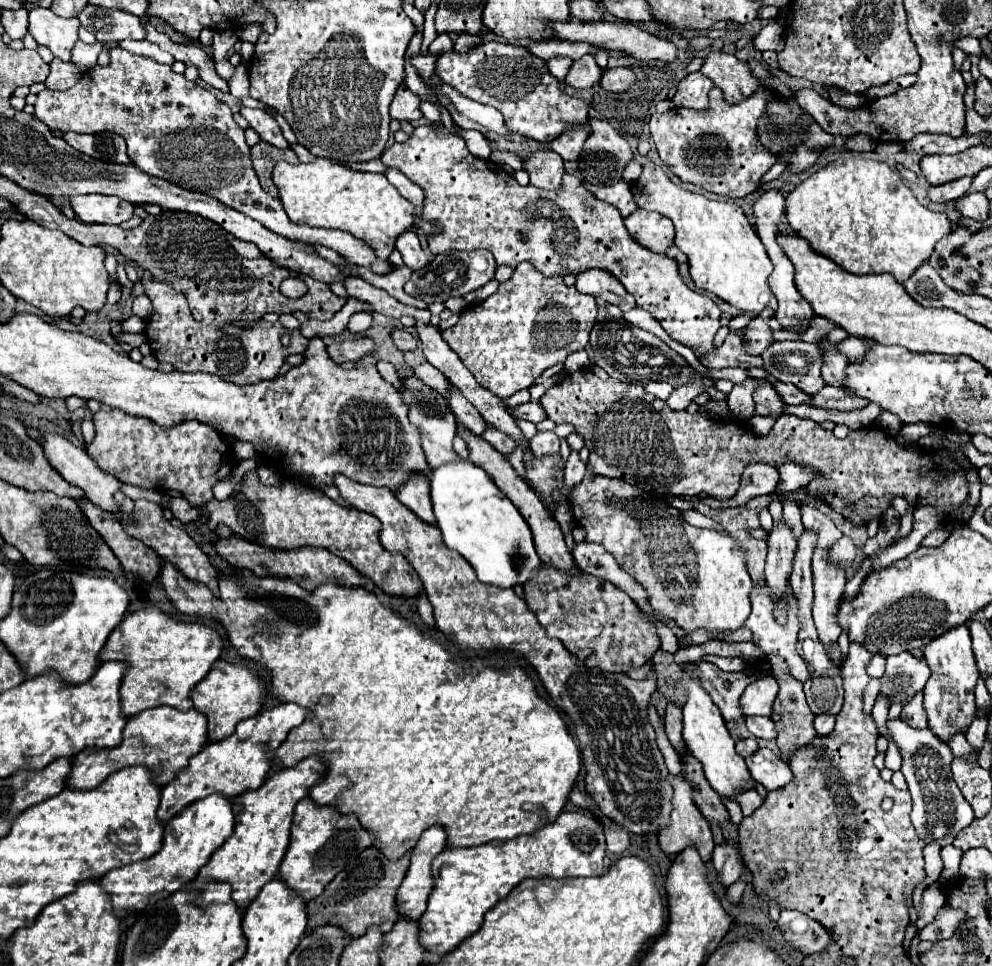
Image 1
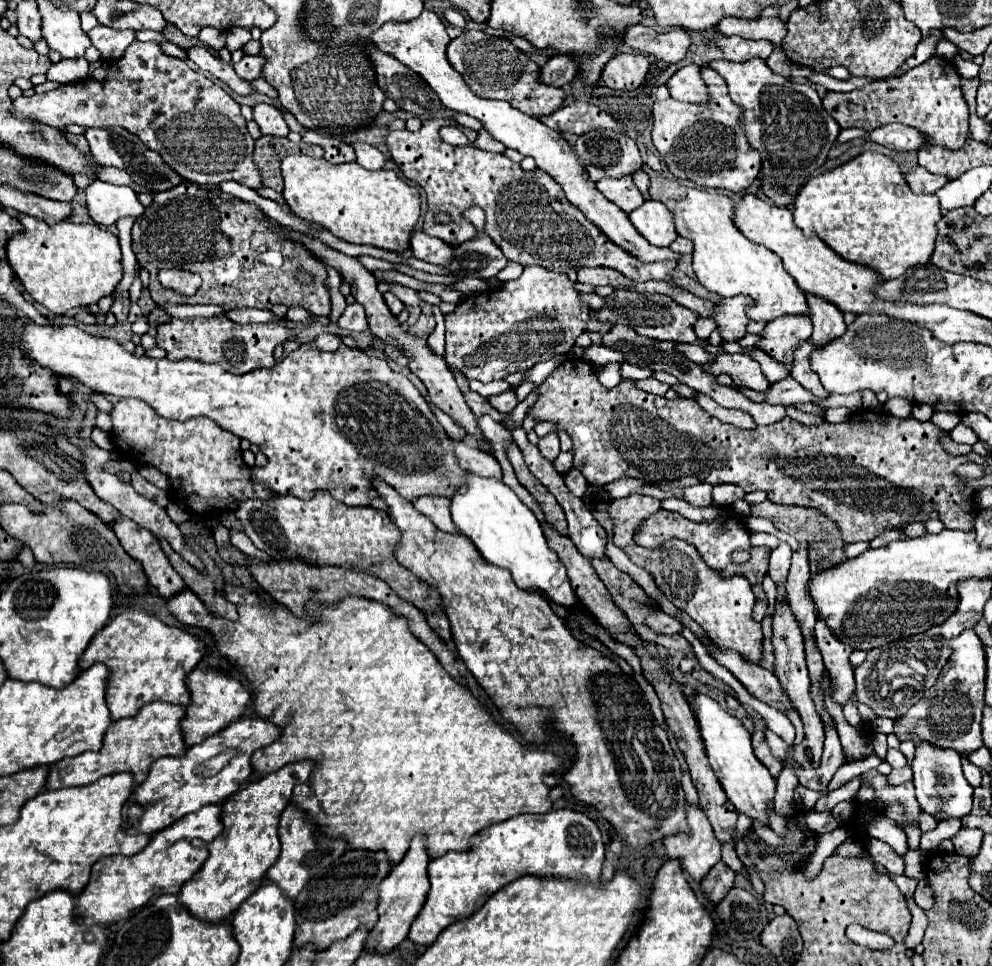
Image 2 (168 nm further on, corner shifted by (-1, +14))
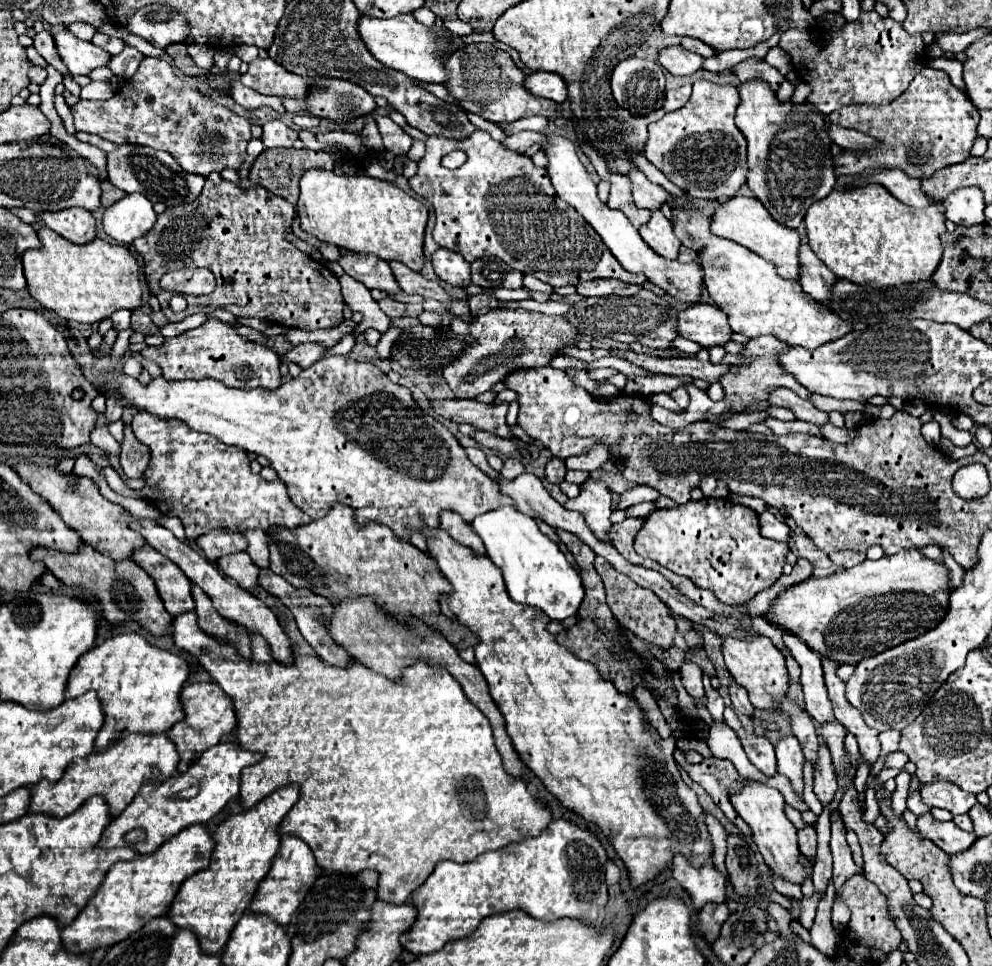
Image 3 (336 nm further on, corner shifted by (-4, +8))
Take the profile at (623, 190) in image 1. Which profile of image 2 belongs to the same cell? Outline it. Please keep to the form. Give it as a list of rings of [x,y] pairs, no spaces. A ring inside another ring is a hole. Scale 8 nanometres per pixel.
[[[626,176],[626,178],[604,178],[596,186],[610,202],[614,202],[618,208],[622,208],[628,214],[644,204],[640,190],[636,188],[636,184],[632,182],[630,176]]]

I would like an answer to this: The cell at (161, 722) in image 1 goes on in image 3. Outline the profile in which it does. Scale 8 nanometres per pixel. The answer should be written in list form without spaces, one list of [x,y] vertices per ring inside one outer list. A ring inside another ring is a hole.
[[[127,734],[125,738],[109,744],[103,752],[93,752],[87,758],[75,758],[75,762],[65,770],[63,778],[55,784],[41,780],[31,786],[31,812],[43,812],[51,816],[65,816],[77,810],[81,802],[95,794],[103,794],[111,816],[119,816],[123,808],[135,798],[139,788],[153,776],[151,768],[157,766],[163,776],[173,776],[177,772],[179,754],[175,744],[167,734]]]

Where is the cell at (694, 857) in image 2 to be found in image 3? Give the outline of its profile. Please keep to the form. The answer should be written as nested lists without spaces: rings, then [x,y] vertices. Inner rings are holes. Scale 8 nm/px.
[[[675,854],[673,858],[673,878],[691,894],[693,904],[701,910],[707,902],[723,902],[725,900],[725,874],[719,872],[709,858],[703,866],[693,866],[687,856]]]

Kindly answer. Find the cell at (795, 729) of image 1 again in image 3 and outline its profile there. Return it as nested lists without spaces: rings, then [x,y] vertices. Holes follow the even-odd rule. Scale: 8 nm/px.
[[[825,744],[819,746],[819,758],[815,762],[815,794],[827,806],[837,792],[837,778],[831,764],[831,754]]]

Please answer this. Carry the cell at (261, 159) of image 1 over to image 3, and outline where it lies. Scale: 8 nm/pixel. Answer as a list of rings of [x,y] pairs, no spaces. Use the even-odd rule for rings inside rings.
[[[265,148],[257,160],[253,162],[251,170],[249,170],[249,180],[253,184],[259,184],[267,190],[271,190],[273,194],[279,194],[281,198],[289,200],[291,204],[297,202],[299,196],[299,176],[309,170],[309,168],[323,168],[323,170],[333,170],[335,168],[335,160],[329,152],[313,152],[307,148],[295,150],[295,148]]]

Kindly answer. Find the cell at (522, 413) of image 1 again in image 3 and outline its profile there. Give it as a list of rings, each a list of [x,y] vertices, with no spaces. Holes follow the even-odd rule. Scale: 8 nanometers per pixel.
[[[435,400],[431,404],[441,416],[451,418],[453,422],[473,424],[479,430],[495,432],[497,436],[519,444],[520,440],[510,436],[506,423],[507,408],[509,408],[507,402],[483,404],[479,400]]]

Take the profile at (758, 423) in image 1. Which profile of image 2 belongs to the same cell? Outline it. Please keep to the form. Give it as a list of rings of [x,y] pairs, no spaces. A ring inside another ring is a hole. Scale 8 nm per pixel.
[[[614,326],[610,328],[606,334],[604,334],[604,346],[612,348],[612,350],[618,350],[626,356],[626,362],[634,364],[634,366],[640,366],[640,368],[650,368],[650,370],[664,370],[664,372],[670,372],[674,374],[682,384],[690,386],[692,390],[696,392],[702,392],[710,398],[714,398],[720,406],[724,408],[736,408],[736,410],[742,410],[742,412],[748,412],[756,424],[774,424],[778,420],[782,420],[786,416],[786,408],[784,406],[770,406],[770,404],[758,404],[758,402],[752,402],[748,400],[744,394],[740,394],[738,390],[734,388],[728,388],[728,386],[720,386],[716,382],[716,376],[712,374],[704,374],[702,368],[694,362],[690,362],[688,358],[684,358],[678,350],[676,350],[676,344],[674,342],[660,342],[660,340],[644,340],[642,336],[636,336],[636,332],[632,332],[632,328],[620,328],[620,326]]]

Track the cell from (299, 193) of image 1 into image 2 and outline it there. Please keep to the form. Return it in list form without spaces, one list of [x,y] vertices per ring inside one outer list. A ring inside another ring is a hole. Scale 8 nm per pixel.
[[[286,156],[282,160],[284,200],[294,214],[316,222],[334,236],[402,254],[410,248],[412,230],[420,218],[420,194],[392,170],[370,172],[358,162],[330,164],[324,158]]]

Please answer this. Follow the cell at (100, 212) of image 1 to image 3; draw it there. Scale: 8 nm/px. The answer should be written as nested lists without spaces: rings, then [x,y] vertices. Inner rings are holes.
[[[125,194],[105,208],[103,228],[117,242],[133,242],[153,228],[157,214],[143,194]]]

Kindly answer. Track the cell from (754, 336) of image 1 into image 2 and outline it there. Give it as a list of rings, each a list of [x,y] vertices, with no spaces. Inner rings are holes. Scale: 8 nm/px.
[[[746,296],[722,298],[716,304],[716,312],[710,316],[716,322],[716,328],[724,342],[738,342],[746,334],[746,324],[750,322],[746,316],[746,306],[752,304]]]

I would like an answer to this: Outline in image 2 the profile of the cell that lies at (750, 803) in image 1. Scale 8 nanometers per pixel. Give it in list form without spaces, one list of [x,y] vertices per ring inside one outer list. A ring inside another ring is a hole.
[[[754,822],[752,829],[755,829],[754,832],[767,845],[777,848],[783,844],[783,839],[780,836],[760,822]]]

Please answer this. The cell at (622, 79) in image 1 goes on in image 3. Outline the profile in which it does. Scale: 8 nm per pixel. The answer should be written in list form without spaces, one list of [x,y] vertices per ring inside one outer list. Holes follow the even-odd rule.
[[[631,56],[615,66],[611,90],[621,108],[627,108],[633,114],[647,114],[663,106],[663,68],[657,62]]]

